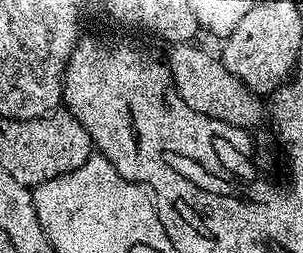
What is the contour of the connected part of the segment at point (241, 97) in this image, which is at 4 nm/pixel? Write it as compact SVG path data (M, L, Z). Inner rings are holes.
M175 44L170 47L171 55L165 58L171 78L175 82L175 90L197 112L209 116L213 120L221 120L236 128L243 126L259 126L265 122L265 102L242 82L233 72L224 68L222 61L215 58L207 50L196 44Z

